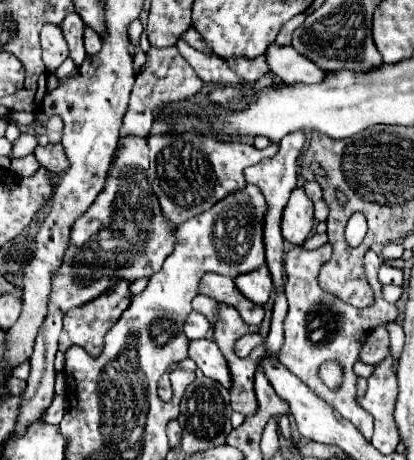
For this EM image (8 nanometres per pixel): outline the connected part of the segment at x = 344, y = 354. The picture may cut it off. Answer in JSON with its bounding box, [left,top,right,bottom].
[279,244,397,440]

